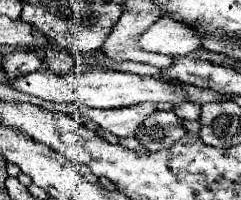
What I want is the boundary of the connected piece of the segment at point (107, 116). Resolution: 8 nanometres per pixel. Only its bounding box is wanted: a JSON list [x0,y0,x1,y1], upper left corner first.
[40,99,156,139]

